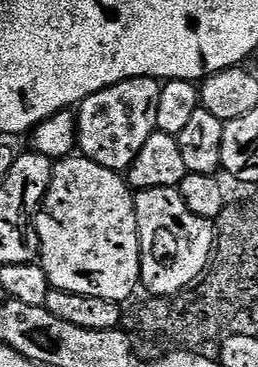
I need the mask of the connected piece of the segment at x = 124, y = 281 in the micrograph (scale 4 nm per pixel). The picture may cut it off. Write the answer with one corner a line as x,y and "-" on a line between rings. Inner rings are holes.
73,154
55,161
50,186
34,212
38,263
57,292
125,302
140,284
136,204
125,177

